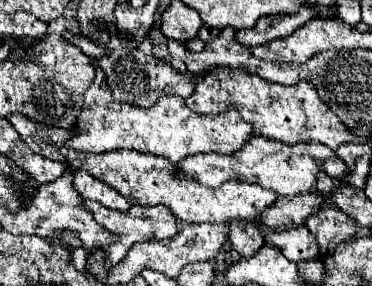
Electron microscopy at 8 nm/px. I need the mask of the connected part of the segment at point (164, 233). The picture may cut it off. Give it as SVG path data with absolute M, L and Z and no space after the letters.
M86 201L86 207L94 213L94 219L108 229L110 233L118 235L120 239L114 245L102 247L106 251L106 267L116 265L130 249L130 245L138 243L138 241L148 241L148 239L168 239L174 237L176 229L176 217L170 213L170 209L166 209L164 205L152 205L152 207L142 207L142 205L134 205L128 211L114 211L114 209L106 209L104 205L98 205L94 201Z

